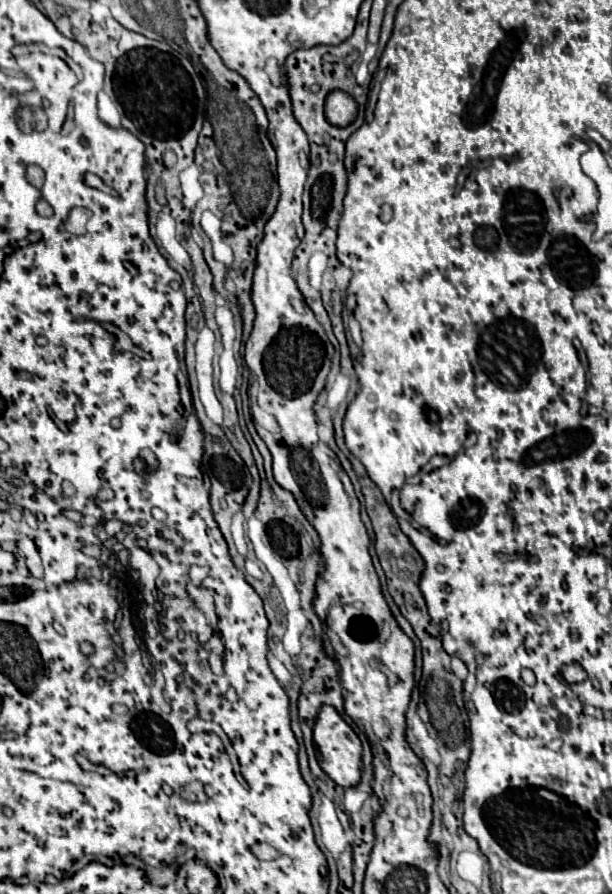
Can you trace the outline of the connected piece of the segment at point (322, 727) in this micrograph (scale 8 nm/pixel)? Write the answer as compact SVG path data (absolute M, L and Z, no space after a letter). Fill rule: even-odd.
M321 706L319 714L315 718L313 724L313 742L317 748L317 758L319 758L319 766L321 770L339 786L349 788L355 786L361 778L361 742L357 738L357 734L353 732L353 728L343 722L343 718L337 714L337 710L333 706Z

